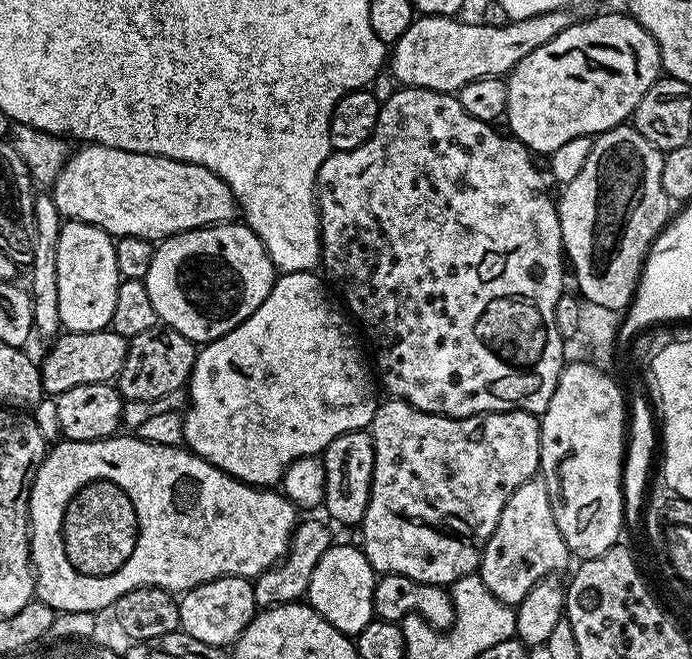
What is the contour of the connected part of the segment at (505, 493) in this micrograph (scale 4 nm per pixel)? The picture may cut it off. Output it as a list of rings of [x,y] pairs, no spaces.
[[[388,398],[377,407],[370,425],[374,442],[374,474],[370,502],[366,506],[366,514],[362,531],[364,541],[362,547],[370,566],[378,574],[396,573],[406,578],[416,579],[419,583],[451,586],[455,580],[463,576],[473,575],[479,569],[480,559],[484,553],[490,534],[494,534],[494,526],[498,526],[498,518],[502,518],[502,510],[506,502],[510,502],[510,494],[522,486],[522,482],[533,479],[540,470],[540,421],[530,412],[484,412],[481,416],[442,416],[438,412],[423,412],[410,406],[404,400]]]

